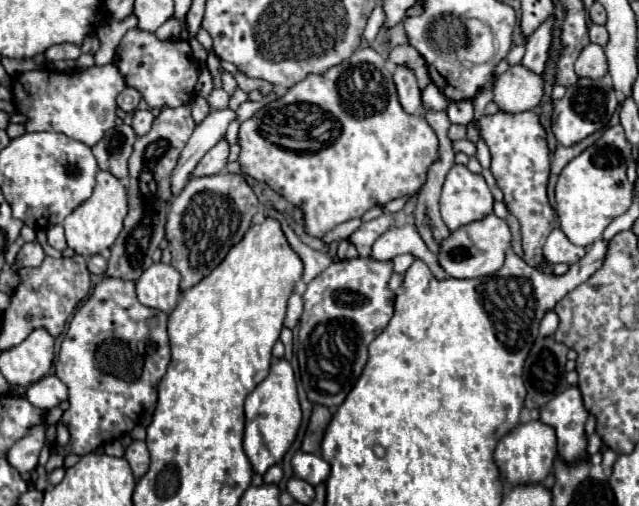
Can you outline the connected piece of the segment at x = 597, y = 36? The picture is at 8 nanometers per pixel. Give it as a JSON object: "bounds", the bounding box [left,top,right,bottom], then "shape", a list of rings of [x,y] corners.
{"bounds":[589,25,609,45],"shape":[[[591,25],[589,29],[589,35],[591,35],[591,43],[597,43],[597,45],[607,45],[607,39],[609,39],[609,33],[603,25]]]}

